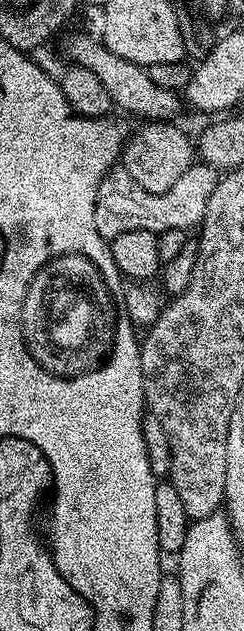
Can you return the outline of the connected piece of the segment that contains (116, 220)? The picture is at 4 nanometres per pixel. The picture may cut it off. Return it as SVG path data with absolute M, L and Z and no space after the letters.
M193 162L169 190L153 194L137 186L137 182L133 182L133 178L123 167L116 166L107 173L97 190L97 230L103 240L110 242L117 238L117 234L125 234L125 230L149 230L158 234L165 230L187 232L198 229L203 223L205 206L209 206L209 198L213 195L219 177L220 173L210 165Z

